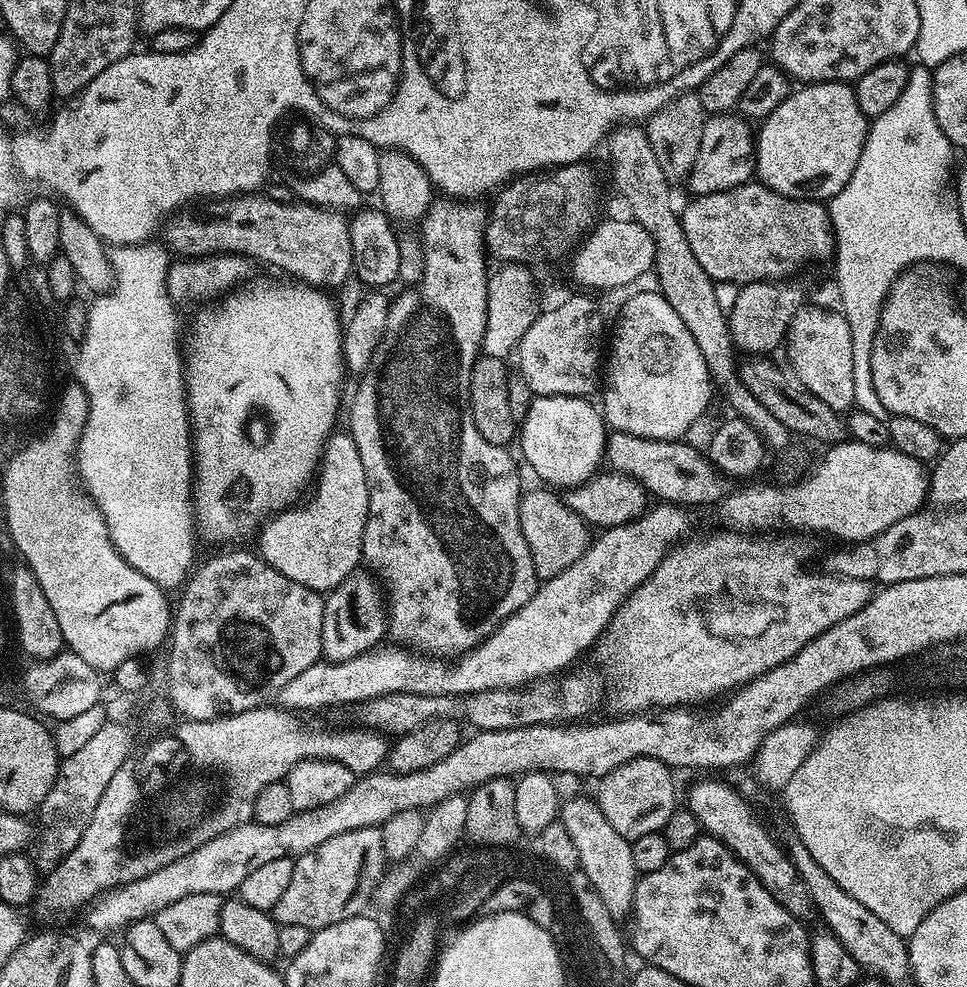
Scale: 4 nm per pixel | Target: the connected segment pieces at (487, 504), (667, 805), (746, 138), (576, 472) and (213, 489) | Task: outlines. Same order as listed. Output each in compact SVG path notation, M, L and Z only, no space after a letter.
M436 198L428 207L428 213L418 225L419 235L422 237L425 256L425 269L422 270L422 276L419 283L409 287L406 292L402 293L397 300L393 299L388 306L388 317L386 318L386 330L380 339L380 345L376 347L376 353L372 361L368 363L368 368L359 377L360 385L356 388L356 393L352 396L352 405L348 408L348 425L347 431L354 438L354 446L358 446L358 454L362 454L362 466L366 469L366 486L368 487L368 517L366 518L366 530L362 538L362 550L364 551L362 560L365 565L382 581L383 587L386 589L386 632L389 637L393 636L395 643L400 646L411 646L416 650L423 650L428 654L435 654L440 658L455 658L463 653L468 652L471 648L476 648L484 641L491 632L493 632L499 624L502 623L507 616L517 612L522 606L526 606L526 602L530 602L530 598L536 593L538 587L538 577L534 570L534 562L530 558L530 546L526 546L526 538L520 529L520 498L522 495L522 487L520 488L520 472L516 469L516 464L512 461L512 456L508 453L509 449L505 446L494 446L494 442L486 442L486 438L482 438L482 434L478 434L478 426L474 426L474 418L470 414L470 406L468 405L468 395L470 394L470 374L477 356L481 355L481 344L483 342L483 332L487 326L487 294L488 280L490 275L489 261L486 259L486 251L484 245L484 228L487 226L488 215L485 205L480 202L465 202L462 200L454 200L451 198Z
M649 756L622 762L610 774L599 777L594 793L596 804L606 814L610 826L629 842L642 838L642 834L663 832L670 814L678 807L676 786L672 782L673 769Z
M735 111L709 115L704 122L697 161L686 179L691 195L709 196L722 190L737 188L749 183L755 170L756 137L753 125Z
M536 396L533 399L526 418L518 424L518 445L520 444L520 452L524 455L525 462L540 479L537 481L556 490L571 490L579 484L585 484L601 471L605 463L604 446L608 442L610 432L601 409L597 405L595 408L592 402L591 399L582 396Z
M287 279L255 280L235 295L238 327L230 342L224 343L224 349L212 356L189 351L184 361L187 420L192 428L194 457L192 507L199 535L208 540L222 537L240 540L252 531L253 535L269 516L293 507L309 491L324 446L337 427L336 411L340 408L340 387L344 384L346 369L342 354L342 316L336 313L328 297L331 295Z

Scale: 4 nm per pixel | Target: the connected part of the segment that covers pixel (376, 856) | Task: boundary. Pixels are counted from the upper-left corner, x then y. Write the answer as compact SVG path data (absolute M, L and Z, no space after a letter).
M379 827L334 834L322 846L314 846L314 850L295 857L294 874L282 898L270 909L270 915L279 925L306 926L313 930L342 922L357 915L363 909L360 907L373 897L377 884L386 875L384 864L386 857Z

